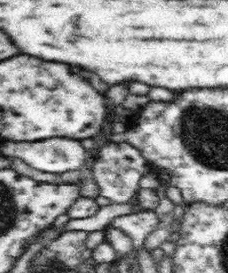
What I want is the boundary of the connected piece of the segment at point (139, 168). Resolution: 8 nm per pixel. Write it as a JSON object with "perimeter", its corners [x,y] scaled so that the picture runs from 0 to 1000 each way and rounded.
{"perimeter":[[[544,516],[518,524],[482,520],[474,535],[447,535],[439,579],[399,608],[395,626],[425,681],[430,714],[447,718],[447,725],[474,725],[487,747],[588,747],[605,700],[618,692],[610,659],[623,645],[658,630],[658,615],[640,582],[614,564],[614,553],[570,524]]]}

